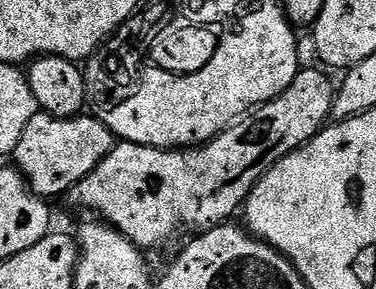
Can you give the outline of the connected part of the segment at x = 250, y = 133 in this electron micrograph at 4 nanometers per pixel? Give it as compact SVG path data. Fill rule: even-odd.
M319 68L300 69L293 84L289 84L281 96L255 107L226 130L222 130L213 141L198 148L162 150L120 141L111 149L109 156L105 156L105 160L93 168L93 172L85 176L85 180L81 180L69 191L69 199L73 205L80 206L83 210L92 210L95 213L92 215L98 216L143 252L150 252L154 246L165 245L179 225L187 230L195 230L191 232L202 232L224 225L228 220L234 219L231 217L238 210L240 213L251 189L274 162L280 162L289 152L303 146L328 125L337 86L322 72L324 73Z

